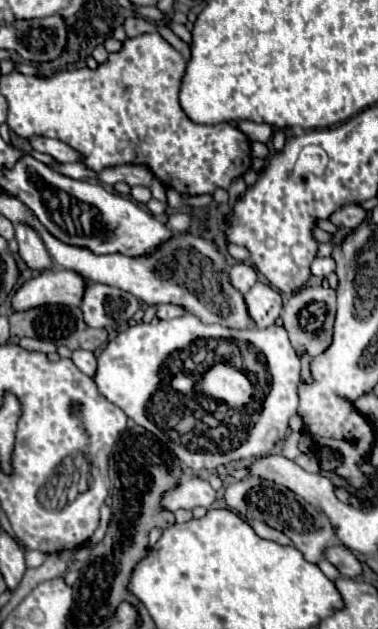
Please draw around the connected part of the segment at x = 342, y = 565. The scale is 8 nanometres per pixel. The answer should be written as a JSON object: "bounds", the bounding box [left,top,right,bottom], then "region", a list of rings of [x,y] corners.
{"bounds":[324,543,362,579],"region":[[[338,543],[328,545],[324,555],[340,571],[340,575],[344,575],[344,577],[354,579],[354,577],[358,577],[362,573],[362,563],[346,547],[342,547]]]}

